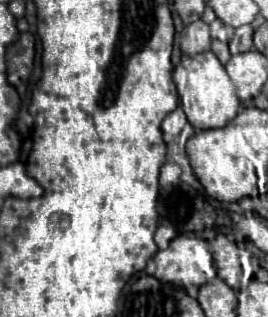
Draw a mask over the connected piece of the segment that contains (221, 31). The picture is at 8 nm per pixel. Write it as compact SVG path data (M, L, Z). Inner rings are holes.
M216 18L216 20L210 24L210 34L212 34L212 38L218 38L218 40L222 40L222 42L228 42L228 40L232 38L232 34L234 34L234 28Z

